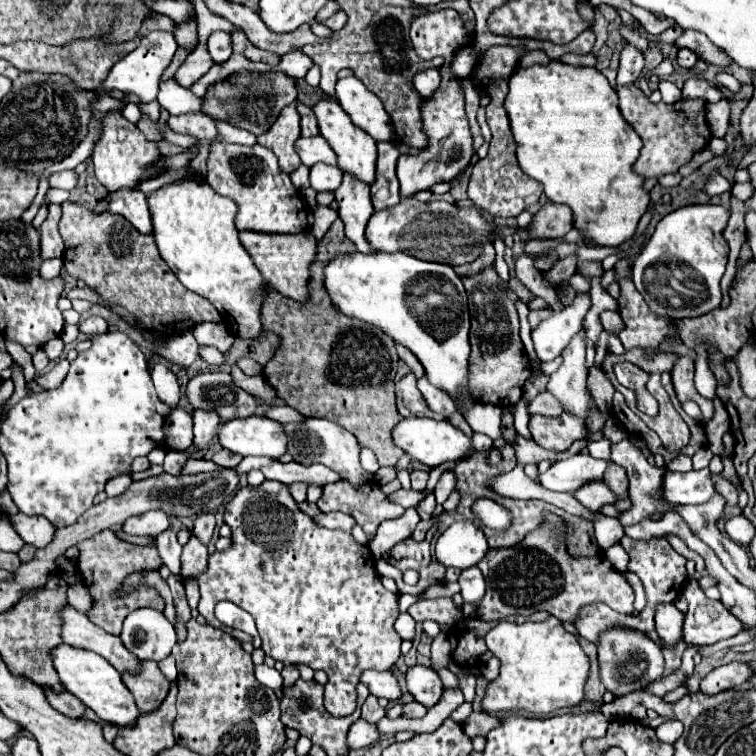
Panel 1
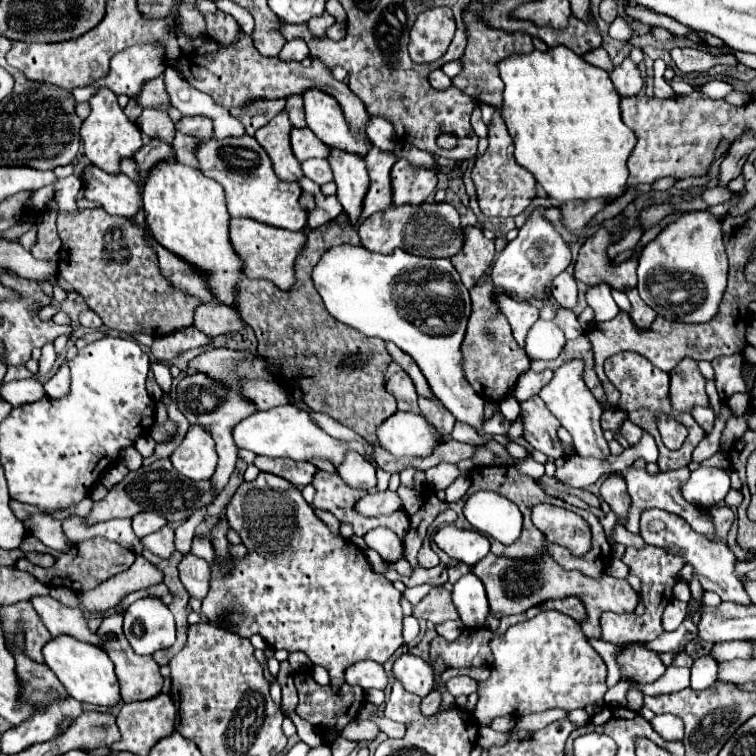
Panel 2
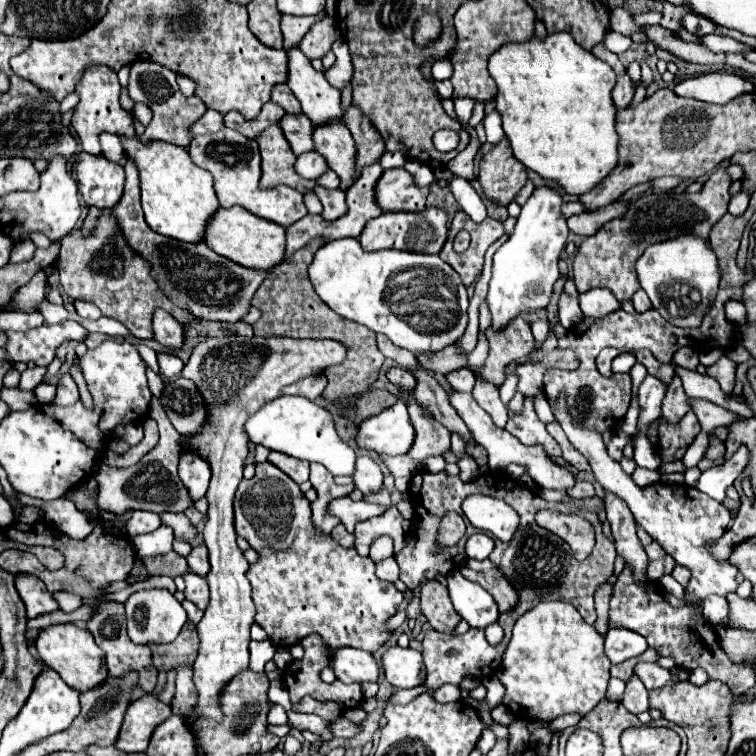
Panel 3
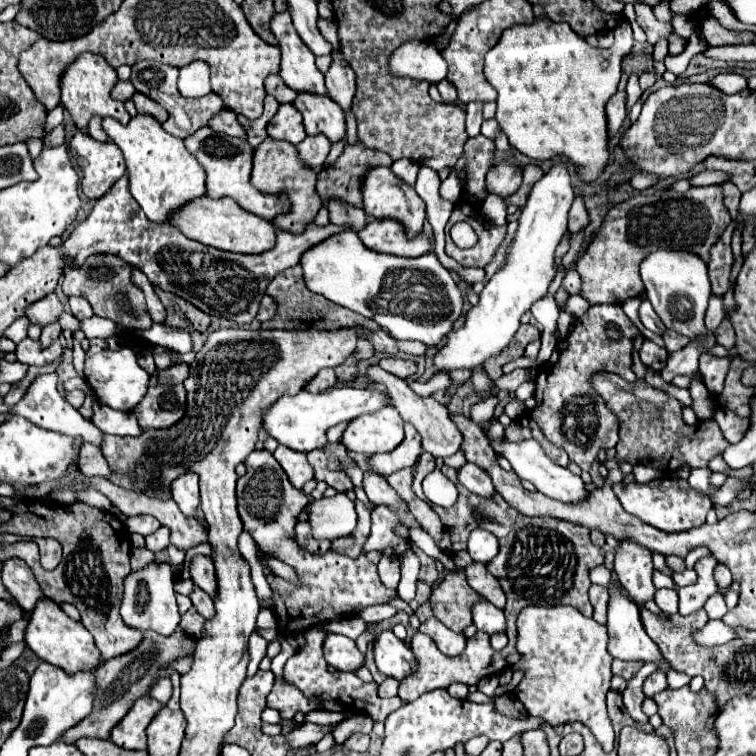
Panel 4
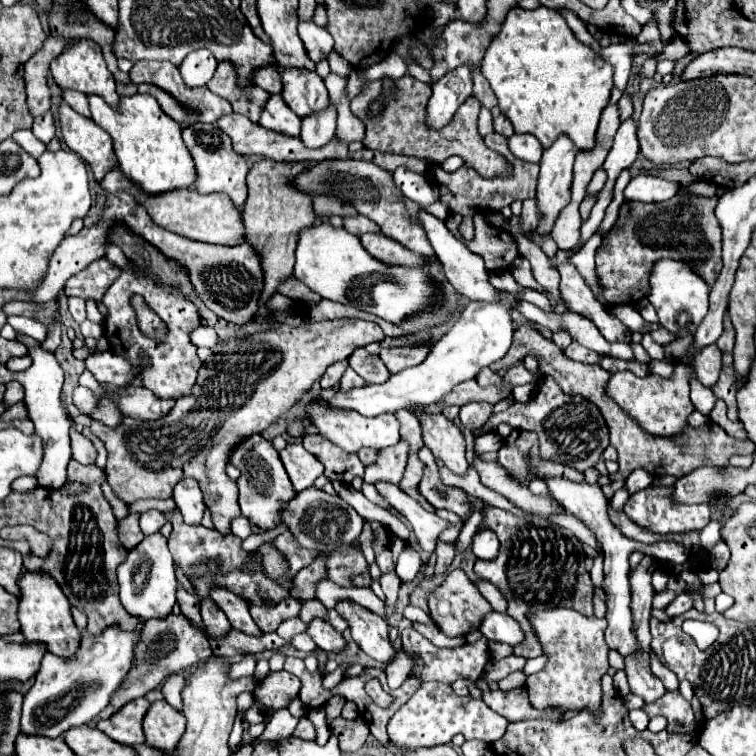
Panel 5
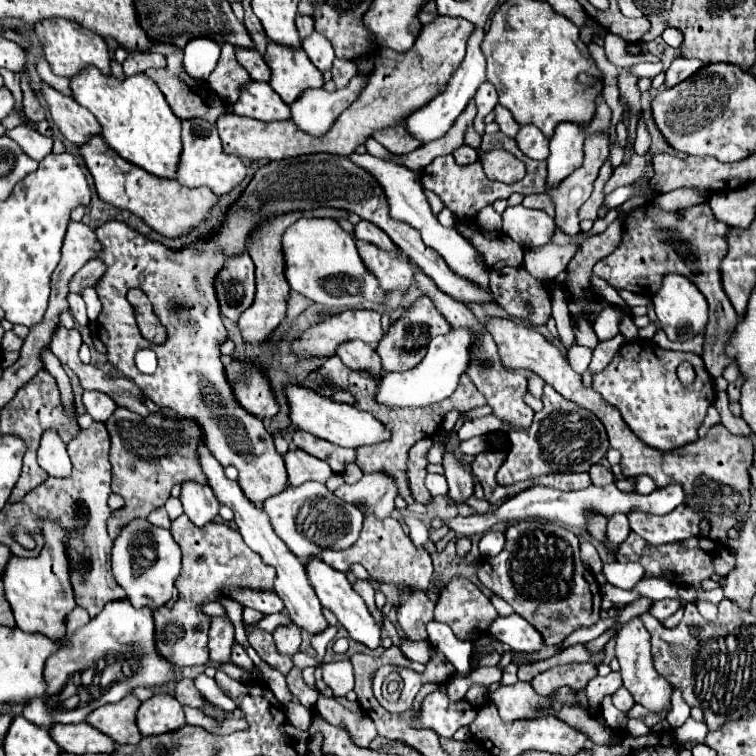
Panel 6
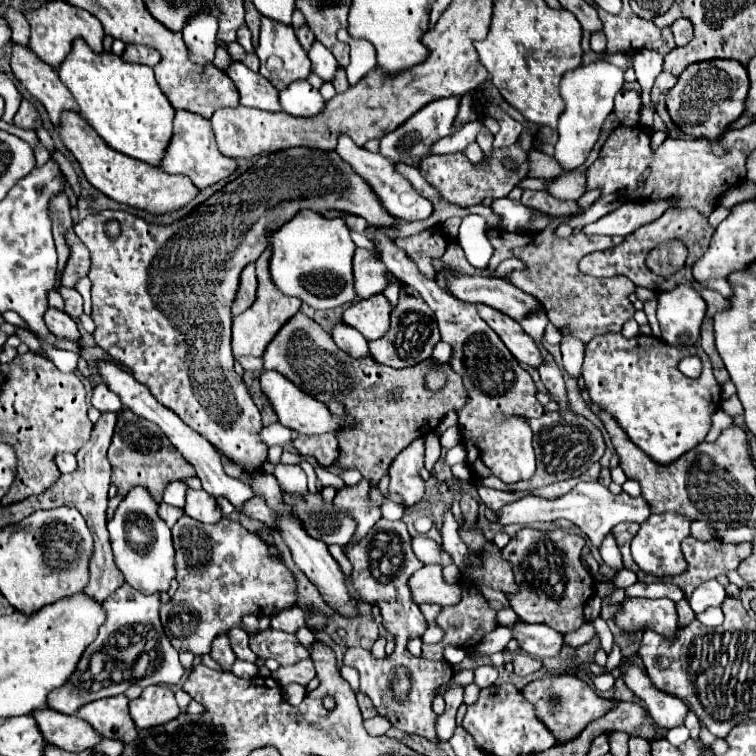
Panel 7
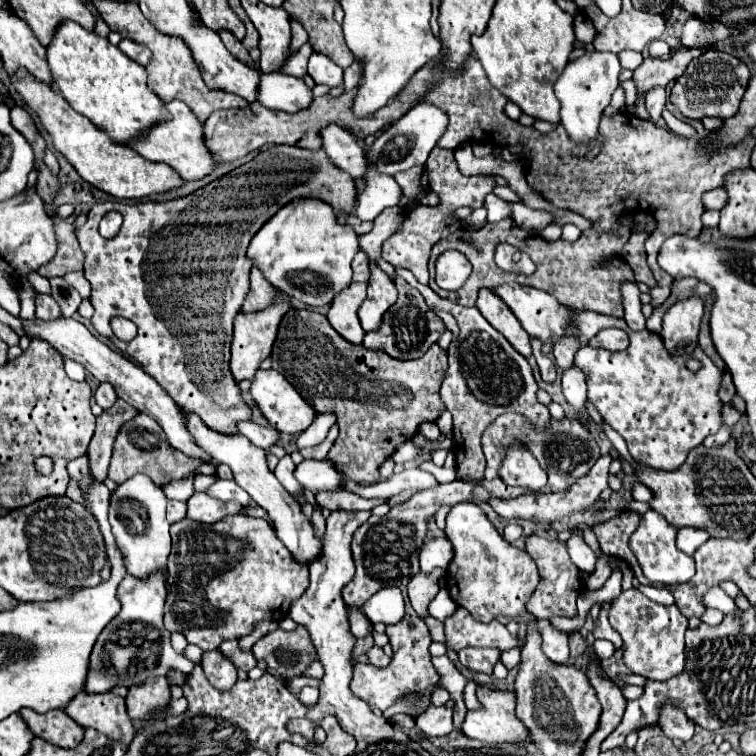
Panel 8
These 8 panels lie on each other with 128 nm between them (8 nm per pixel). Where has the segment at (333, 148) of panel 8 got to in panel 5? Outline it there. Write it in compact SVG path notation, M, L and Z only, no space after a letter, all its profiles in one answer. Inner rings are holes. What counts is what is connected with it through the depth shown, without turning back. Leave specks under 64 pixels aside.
M424 208L418 210L418 222L422 224L422 228L424 228L424 232L426 232L426 238L428 238L430 246L434 248L438 260L442 262L442 266L444 266L444 274L446 274L448 282L456 288L456 292L468 296L470 300L498 302L500 292L490 284L490 274L488 274L488 268L484 266L482 256L470 252L468 246L466 246L462 240L458 240L458 238L456 238L446 226L444 226L442 220L438 220L436 216L428 214ZM518 302L518 312L538 324L538 326L546 326L550 332L558 332L558 330L566 330L574 342L598 352L598 354L606 354L606 356L614 356L614 358L624 358L624 360L634 360L632 348L626 342L608 342L600 330L582 314L576 312L542 312L538 306L530 304L530 302Z

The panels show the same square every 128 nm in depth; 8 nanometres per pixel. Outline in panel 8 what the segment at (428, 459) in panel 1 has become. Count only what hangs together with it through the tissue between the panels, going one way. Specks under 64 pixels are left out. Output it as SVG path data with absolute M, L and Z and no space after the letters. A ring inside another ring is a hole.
M260 370L252 380L250 392L264 418L278 432L300 434L312 424L316 416L310 404L302 400L302 396L280 372Z

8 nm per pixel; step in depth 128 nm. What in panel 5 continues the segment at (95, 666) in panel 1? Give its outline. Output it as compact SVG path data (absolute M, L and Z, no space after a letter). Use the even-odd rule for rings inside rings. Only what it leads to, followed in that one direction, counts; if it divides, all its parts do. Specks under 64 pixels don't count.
M24 572L18 578L18 588L18 620L22 624L20 632L24 634L26 642L46 642L48 652L56 656L72 656L78 648L80 630L72 620L70 602L64 596L62 588L54 584L54 578L48 572Z

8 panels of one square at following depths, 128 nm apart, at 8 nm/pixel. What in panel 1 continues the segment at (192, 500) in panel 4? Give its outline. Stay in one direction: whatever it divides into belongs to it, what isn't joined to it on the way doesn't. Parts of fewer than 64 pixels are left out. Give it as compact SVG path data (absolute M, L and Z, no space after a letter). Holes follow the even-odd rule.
M194 412L194 442L192 446L196 448L196 452L204 452L204 448L210 444L210 440L214 438L216 430L218 430L218 416L214 416L214 412ZM170 450L166 454L166 460L164 460L164 470L170 472L170 474L180 474L184 464L192 458L192 452L186 452L186 450Z

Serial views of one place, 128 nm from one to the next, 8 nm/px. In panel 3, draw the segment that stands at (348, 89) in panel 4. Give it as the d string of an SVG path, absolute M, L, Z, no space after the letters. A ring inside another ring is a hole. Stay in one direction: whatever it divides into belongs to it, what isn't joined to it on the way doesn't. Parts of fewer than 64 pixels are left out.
M338 38L334 44L332 44L332 52L336 54L336 62L332 68L328 68L324 72L326 80L342 90L346 84L350 84L352 80L352 60L350 60L350 54L348 54L348 46L346 46L346 40L344 38Z

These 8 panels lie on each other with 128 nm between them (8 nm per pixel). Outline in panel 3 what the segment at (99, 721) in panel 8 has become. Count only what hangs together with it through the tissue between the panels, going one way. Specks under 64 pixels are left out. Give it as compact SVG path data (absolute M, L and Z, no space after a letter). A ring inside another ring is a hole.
M144 694L142 698L134 700L130 704L130 710L126 710L116 748L122 752L146 752L154 728L170 714L172 708L152 694Z

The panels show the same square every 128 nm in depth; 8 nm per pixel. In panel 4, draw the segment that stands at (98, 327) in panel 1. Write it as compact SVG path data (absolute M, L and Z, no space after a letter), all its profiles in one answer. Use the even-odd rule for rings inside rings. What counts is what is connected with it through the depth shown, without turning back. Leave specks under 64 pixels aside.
M70 298L68 304L70 304L70 308L72 308L72 314L74 314L78 320L90 318L90 314L94 314L92 308L90 308L90 304L88 304L88 300L84 300L84 298Z

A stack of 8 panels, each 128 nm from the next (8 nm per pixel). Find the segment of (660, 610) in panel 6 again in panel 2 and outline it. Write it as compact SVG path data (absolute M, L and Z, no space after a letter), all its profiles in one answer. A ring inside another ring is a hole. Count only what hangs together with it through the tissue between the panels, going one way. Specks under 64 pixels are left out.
M566 362L564 366L560 366L554 372L554 378L548 382L548 386L544 386L540 390L538 396L544 400L548 410L558 418L558 422L570 432L576 454L580 454L584 458L604 460L610 456L610 448L608 448L608 442L606 442L606 438L602 434L602 426L600 426L602 408L598 406L596 398L592 396L592 392L586 388L586 384L582 380L582 366L584 366L582 362ZM708 506L708 508L704 508L704 512L710 516L710 520L714 524L714 540L710 540L706 536L700 536L696 530L692 530L692 526L682 516L660 510L660 508L646 508L642 512L642 516L640 516L640 536L646 540L646 544L660 546L670 554L680 556L686 564L694 566L694 574L698 576L700 586L706 592L714 592L722 600L750 604L750 598L748 598L742 582L734 576L736 556L726 544L728 530L734 522L734 512L728 506Z

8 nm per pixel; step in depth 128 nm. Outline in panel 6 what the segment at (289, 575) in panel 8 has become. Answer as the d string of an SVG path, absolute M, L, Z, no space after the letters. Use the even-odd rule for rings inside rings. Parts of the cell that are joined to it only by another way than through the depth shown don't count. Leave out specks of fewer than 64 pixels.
M182 514L172 522L170 532L182 548L182 572L176 580L180 596L172 608L160 606L154 610L156 644L158 652L162 652L162 656L166 656L178 668L200 666L208 662L208 628L210 628L210 616L206 616L200 610L200 606L220 600L224 596L222 592L230 586L246 586L250 590L272 592L276 572L274 568L264 564L262 556L250 550L242 540L240 532L230 528L228 524L210 522L198 528L188 520L186 514Z

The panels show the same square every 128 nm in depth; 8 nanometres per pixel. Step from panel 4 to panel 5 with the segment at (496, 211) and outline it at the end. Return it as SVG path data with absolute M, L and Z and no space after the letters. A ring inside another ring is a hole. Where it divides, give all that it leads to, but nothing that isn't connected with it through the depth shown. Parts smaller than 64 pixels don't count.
M516 238L516 244L518 244L520 254L530 260L530 264L532 264L532 274L534 274L536 282L538 282L540 286L544 286L544 290L548 292L548 296L552 298L552 302L558 304L558 300L562 298L560 288L558 288L558 284L560 284L560 274L558 274L558 270L548 264L548 256L546 256L536 244L532 244L532 242L524 240L524 238Z

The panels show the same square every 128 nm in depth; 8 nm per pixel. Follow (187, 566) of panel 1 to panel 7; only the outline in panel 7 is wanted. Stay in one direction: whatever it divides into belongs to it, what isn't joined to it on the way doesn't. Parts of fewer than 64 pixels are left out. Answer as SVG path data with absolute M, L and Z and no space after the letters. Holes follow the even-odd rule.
M226 634L218 636L218 640L214 640L210 656L220 664L220 668L224 672L230 672L232 670L232 664L236 662L236 656L234 656L234 652L230 648L230 642L228 642L228 636Z

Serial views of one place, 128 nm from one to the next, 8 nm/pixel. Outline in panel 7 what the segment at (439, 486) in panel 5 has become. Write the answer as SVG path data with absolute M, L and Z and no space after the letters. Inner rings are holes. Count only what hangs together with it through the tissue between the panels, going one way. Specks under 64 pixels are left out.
M424 438L414 440L406 450L402 450L390 466L390 488L388 496L400 494L406 506L416 504L424 494L424 482L420 478L420 468L424 468Z

